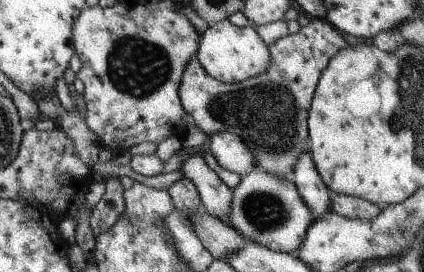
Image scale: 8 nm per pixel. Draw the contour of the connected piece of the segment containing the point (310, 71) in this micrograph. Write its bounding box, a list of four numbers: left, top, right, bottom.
[181,17,352,177]

